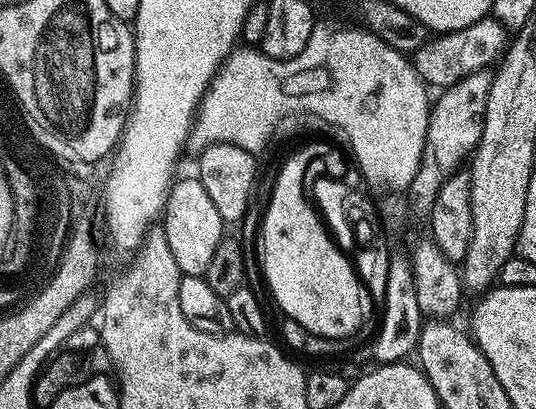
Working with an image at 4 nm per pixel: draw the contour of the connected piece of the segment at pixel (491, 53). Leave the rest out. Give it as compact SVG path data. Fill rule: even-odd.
M489 16L466 28L431 37L425 46L416 50L414 65L420 79L429 87L453 86L455 82L474 72L495 67L504 57L509 41L510 34L506 27L495 16Z

